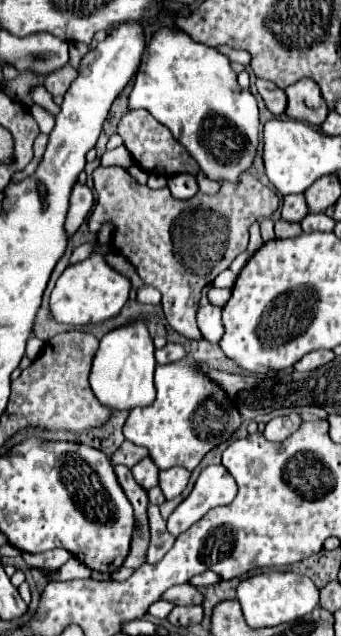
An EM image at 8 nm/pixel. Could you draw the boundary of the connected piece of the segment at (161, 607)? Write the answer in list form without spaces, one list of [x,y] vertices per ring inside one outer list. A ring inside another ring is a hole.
[[[160,599],[160,601],[156,601],[154,605],[150,605],[150,609],[146,611],[148,615],[152,615],[152,617],[158,617],[158,619],[164,619],[170,611],[172,611],[172,603],[168,603],[168,601],[164,601],[164,599]]]

